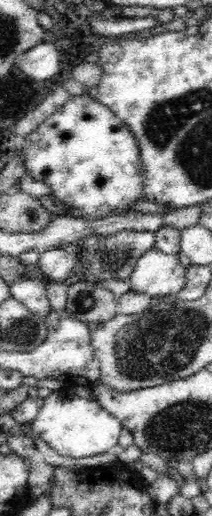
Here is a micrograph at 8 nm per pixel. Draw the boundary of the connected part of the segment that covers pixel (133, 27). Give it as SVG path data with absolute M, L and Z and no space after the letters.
M154 16L147 18L124 18L115 17L114 19L90 19L89 25L94 34L100 36L134 36L140 31L154 28L158 25L158 20Z

